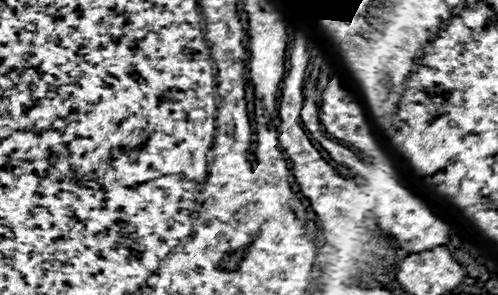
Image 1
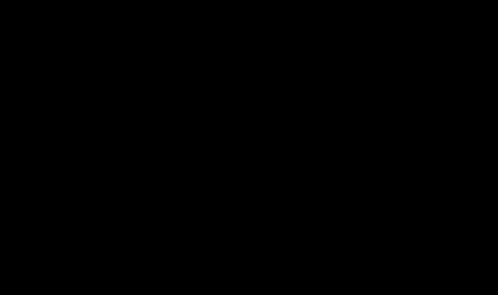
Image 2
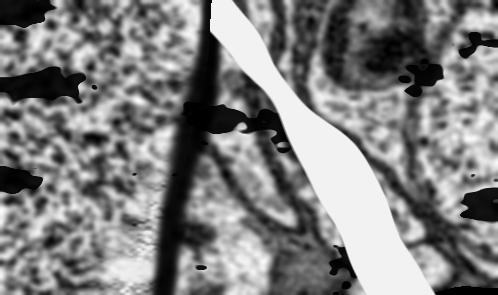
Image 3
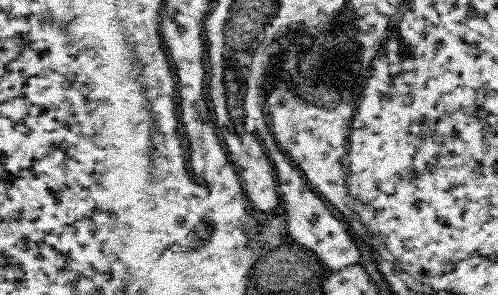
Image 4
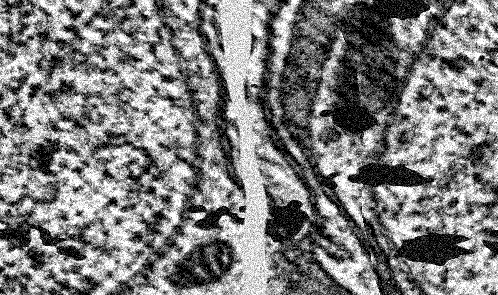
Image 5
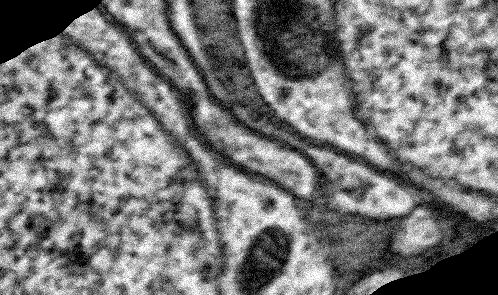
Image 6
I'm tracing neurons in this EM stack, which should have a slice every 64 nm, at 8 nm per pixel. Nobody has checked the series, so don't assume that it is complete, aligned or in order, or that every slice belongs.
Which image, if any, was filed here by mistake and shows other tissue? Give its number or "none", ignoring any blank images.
none

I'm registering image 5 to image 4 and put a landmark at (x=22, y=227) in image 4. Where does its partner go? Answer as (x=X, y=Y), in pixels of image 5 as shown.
(x=57, y=198)

